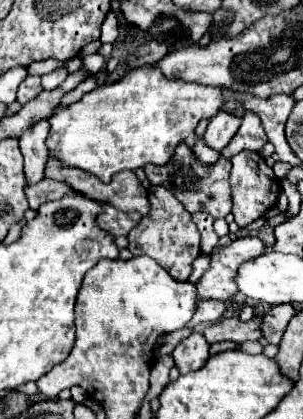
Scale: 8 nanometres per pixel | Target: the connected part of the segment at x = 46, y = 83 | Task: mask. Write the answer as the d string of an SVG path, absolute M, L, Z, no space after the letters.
M59 69L59 71L53 71L53 73L47 73L41 77L41 87L43 89L55 89L59 87L67 77L67 71L65 69Z

